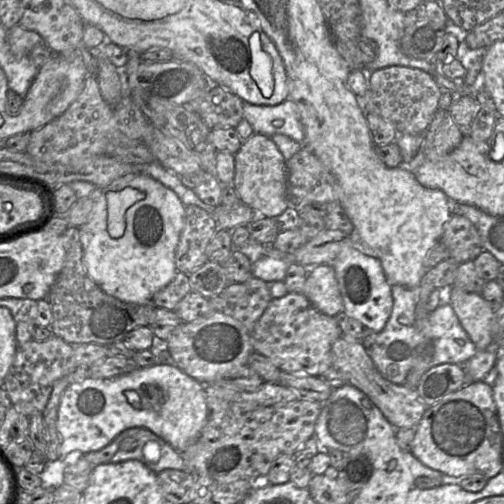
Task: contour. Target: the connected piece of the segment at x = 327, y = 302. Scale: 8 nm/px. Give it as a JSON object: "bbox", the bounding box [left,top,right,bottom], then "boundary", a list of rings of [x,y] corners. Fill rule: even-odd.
{"bbox":[302,265,343,317],"boundary":[[[319,265],[309,271],[302,294],[323,314],[336,317],[343,311],[343,299],[332,265]]]}

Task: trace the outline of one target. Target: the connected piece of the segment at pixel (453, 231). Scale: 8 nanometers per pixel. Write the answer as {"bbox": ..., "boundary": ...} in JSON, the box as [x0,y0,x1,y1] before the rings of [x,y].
{"bbox":[440,213,483,264],"boundary":[[[455,213],[444,225],[440,242],[449,250],[449,259],[458,264],[473,261],[483,250],[476,227],[466,217]]]}

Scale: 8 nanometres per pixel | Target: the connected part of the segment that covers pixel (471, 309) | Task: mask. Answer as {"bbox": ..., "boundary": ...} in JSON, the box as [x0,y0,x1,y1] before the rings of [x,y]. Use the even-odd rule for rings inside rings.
{"bbox":[451,286,495,351],"boundary":[[[456,286],[451,288],[451,306],[463,329],[477,351],[485,350],[494,342],[495,311],[481,294],[468,293]]]}

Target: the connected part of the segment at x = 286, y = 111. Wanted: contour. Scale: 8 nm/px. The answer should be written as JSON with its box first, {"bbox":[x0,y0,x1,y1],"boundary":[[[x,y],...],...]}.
{"bbox":[243,98,305,143],"boundary":[[[290,98],[274,106],[244,102],[243,116],[255,133],[269,137],[282,134],[298,143],[305,142],[305,129],[300,113]]]}

